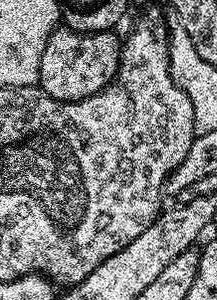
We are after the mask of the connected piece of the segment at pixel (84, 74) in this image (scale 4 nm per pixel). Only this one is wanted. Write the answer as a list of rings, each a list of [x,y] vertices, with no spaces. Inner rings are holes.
[[[70,26],[60,27],[59,29],[56,27],[45,42],[45,50],[41,54],[38,87],[55,100],[78,102],[103,91],[115,79],[115,75],[119,73],[121,40],[120,37],[115,37],[114,31],[76,31],[75,28]]]

